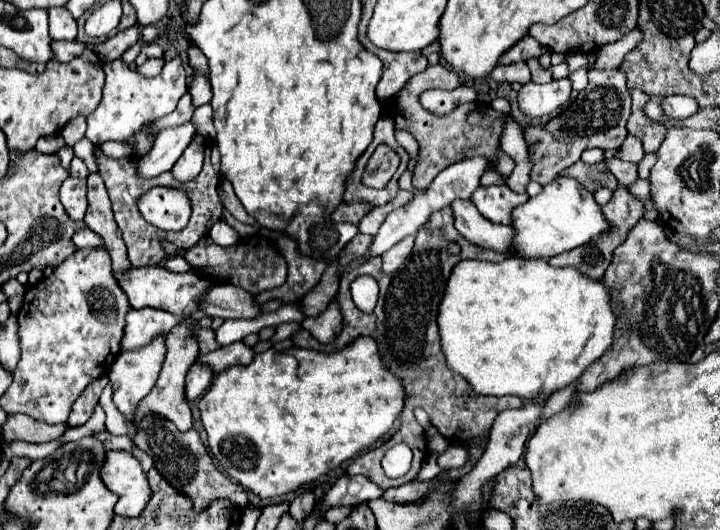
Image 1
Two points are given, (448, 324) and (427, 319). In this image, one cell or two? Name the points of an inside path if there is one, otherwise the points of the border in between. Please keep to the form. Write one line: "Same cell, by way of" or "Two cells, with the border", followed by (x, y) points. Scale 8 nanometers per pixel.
Two cells, with the border (453, 270), (445, 289), (444, 299), (439, 307), (437, 323), (439, 324), (441, 345), (447, 365), (464, 377)

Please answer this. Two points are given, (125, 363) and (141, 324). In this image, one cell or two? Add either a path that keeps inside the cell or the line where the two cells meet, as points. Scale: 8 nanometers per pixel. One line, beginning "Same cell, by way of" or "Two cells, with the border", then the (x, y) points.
Two cells, with the border (121, 350), (134, 351), (135, 349), (141, 349), (141, 347), (149, 346), (149, 343), (152, 343), (159, 335), (165, 334)

